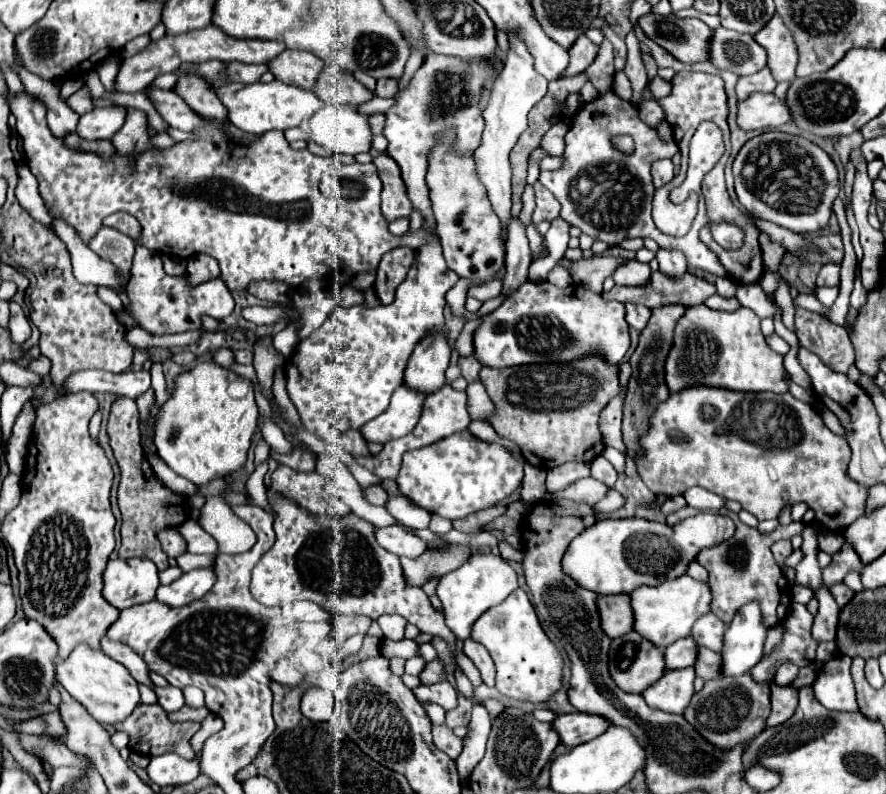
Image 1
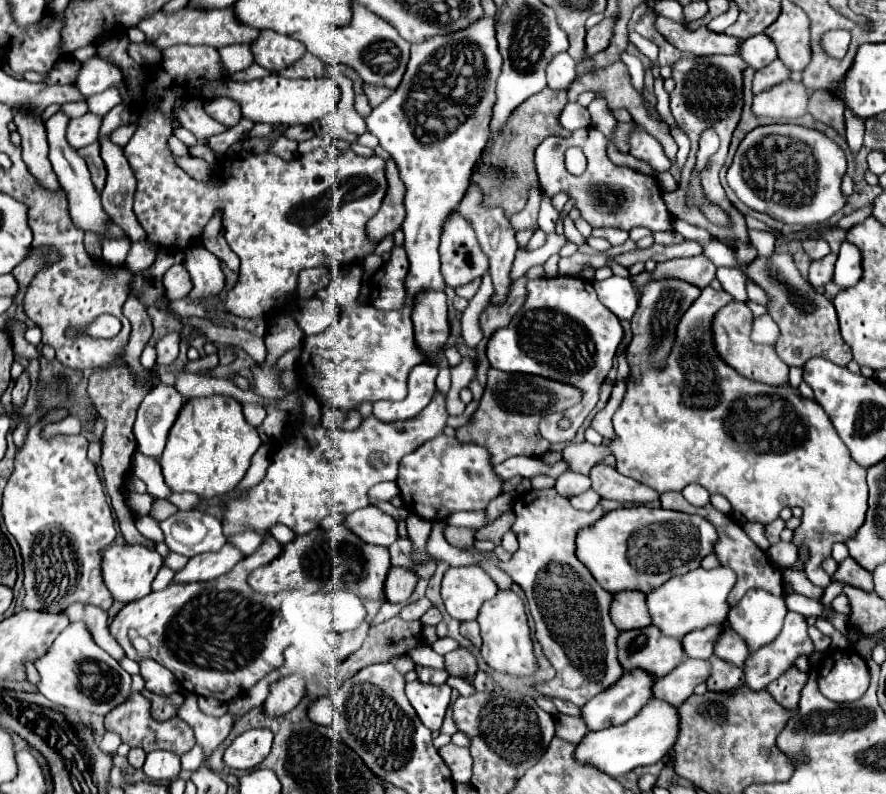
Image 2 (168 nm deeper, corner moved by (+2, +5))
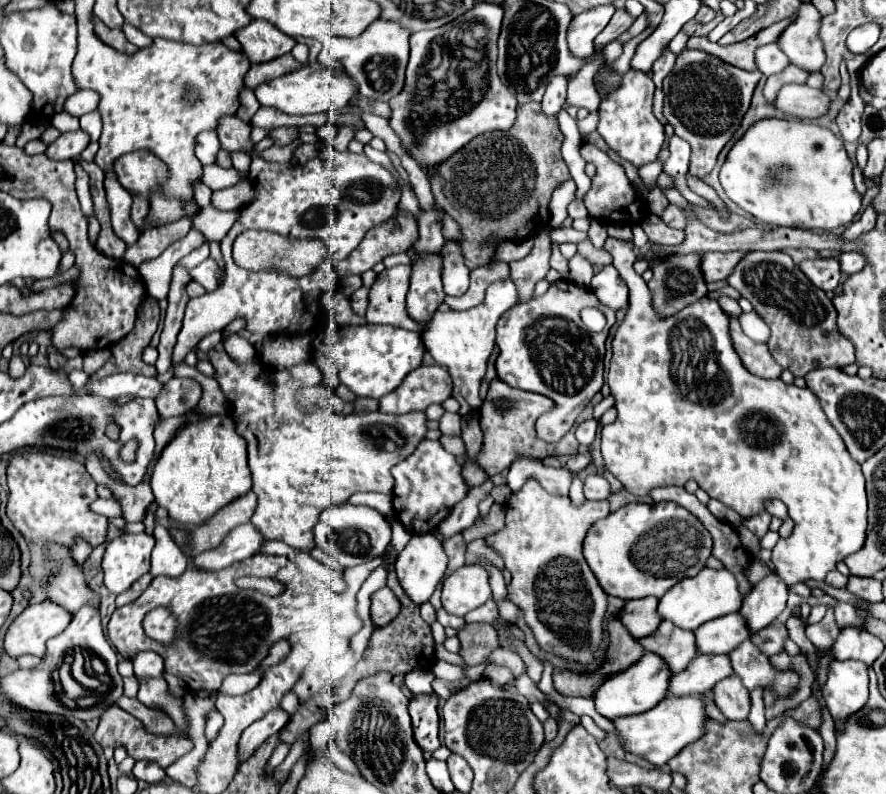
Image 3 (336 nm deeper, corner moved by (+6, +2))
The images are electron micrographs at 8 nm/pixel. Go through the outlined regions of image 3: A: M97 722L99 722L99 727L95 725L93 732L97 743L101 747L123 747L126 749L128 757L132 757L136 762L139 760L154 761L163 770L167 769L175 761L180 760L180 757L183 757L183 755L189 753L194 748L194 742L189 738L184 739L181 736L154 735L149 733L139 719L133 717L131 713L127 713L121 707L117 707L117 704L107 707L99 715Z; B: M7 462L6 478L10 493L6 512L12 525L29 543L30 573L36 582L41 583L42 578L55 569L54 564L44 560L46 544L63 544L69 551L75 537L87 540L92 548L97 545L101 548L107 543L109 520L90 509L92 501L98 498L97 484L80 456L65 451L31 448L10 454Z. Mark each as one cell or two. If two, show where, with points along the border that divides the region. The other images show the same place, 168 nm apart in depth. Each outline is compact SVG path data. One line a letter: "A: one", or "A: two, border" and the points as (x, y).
A: one
B: one

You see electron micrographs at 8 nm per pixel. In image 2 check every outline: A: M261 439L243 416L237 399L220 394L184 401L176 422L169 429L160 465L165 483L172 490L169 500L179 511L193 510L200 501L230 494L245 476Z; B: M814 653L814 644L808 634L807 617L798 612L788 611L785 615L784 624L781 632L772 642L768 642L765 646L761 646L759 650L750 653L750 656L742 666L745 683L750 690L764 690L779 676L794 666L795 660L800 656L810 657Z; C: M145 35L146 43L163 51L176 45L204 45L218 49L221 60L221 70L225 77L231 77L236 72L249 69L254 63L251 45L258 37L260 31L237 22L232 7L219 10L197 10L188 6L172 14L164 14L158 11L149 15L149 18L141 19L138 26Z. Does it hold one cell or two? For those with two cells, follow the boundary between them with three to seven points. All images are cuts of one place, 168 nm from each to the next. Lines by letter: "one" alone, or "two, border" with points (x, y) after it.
A: two, border (172, 492), (192, 491), (201, 500)
B: one
C: two, border (250, 45), (248, 43), (231, 43), (217, 48)

